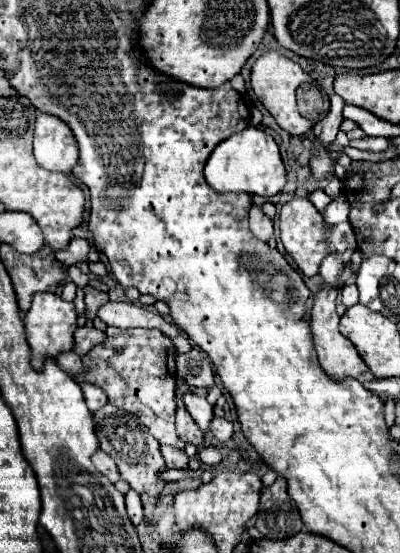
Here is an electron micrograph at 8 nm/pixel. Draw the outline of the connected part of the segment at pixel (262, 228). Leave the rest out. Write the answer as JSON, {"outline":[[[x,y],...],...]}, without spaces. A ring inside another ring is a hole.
{"outline":[[[253,206],[249,212],[249,226],[255,238],[267,242],[273,236],[273,222],[263,214],[259,206]]]}

